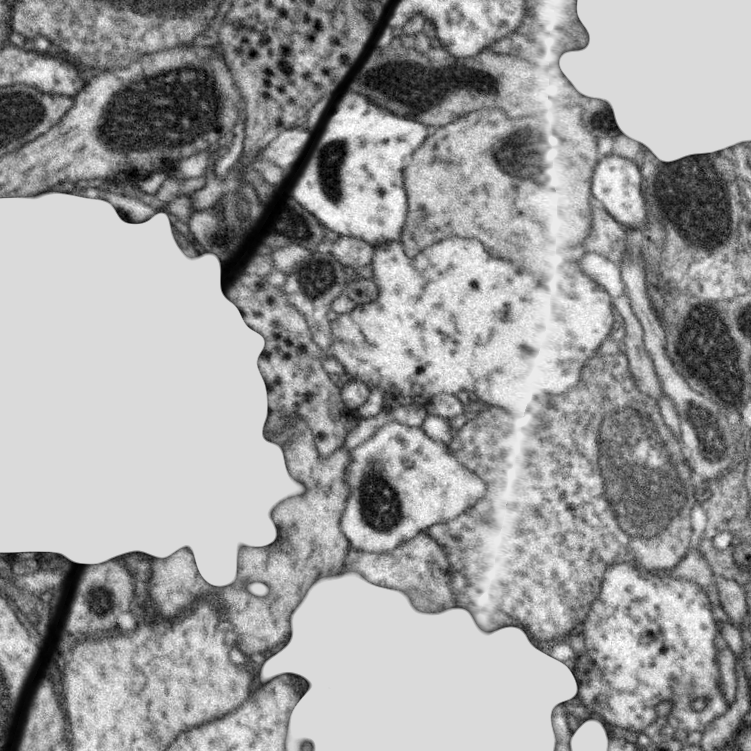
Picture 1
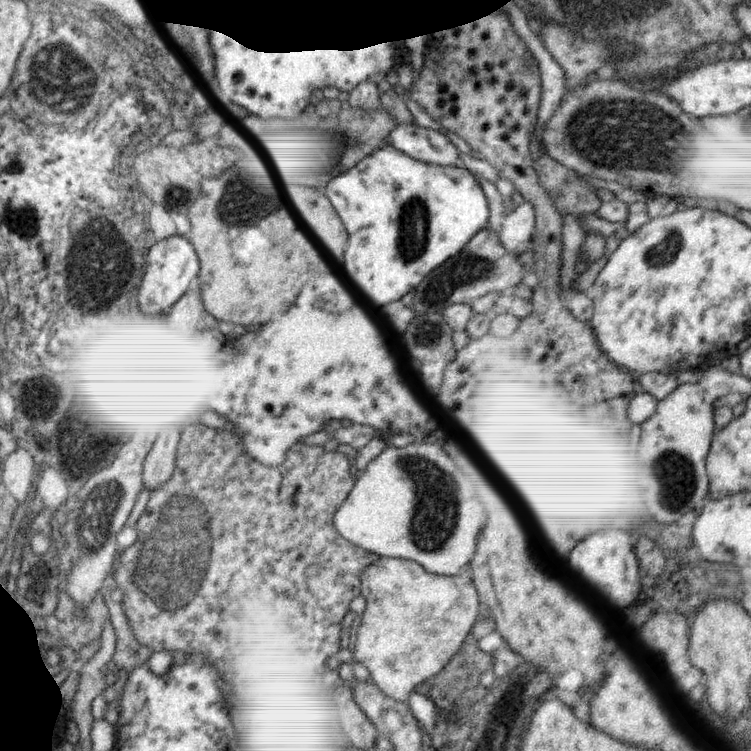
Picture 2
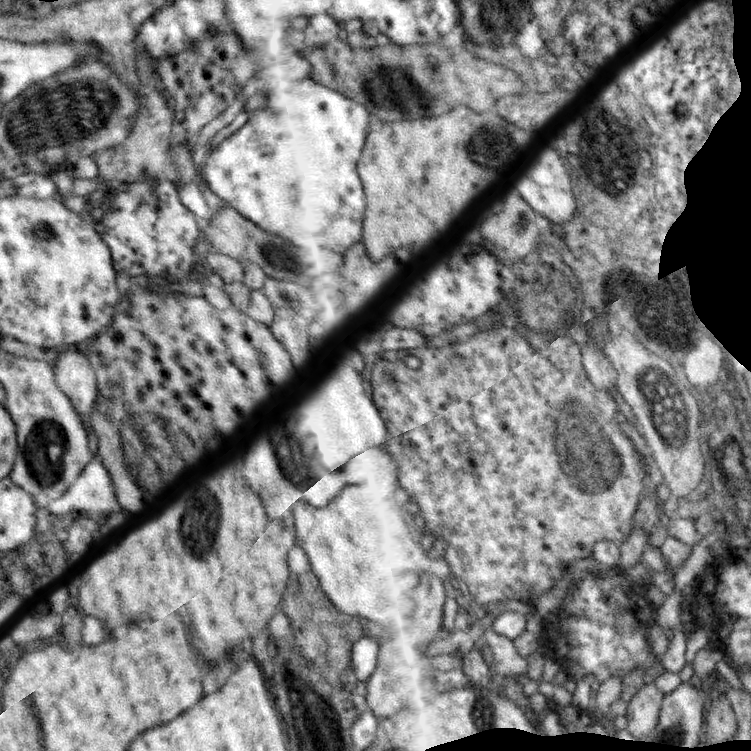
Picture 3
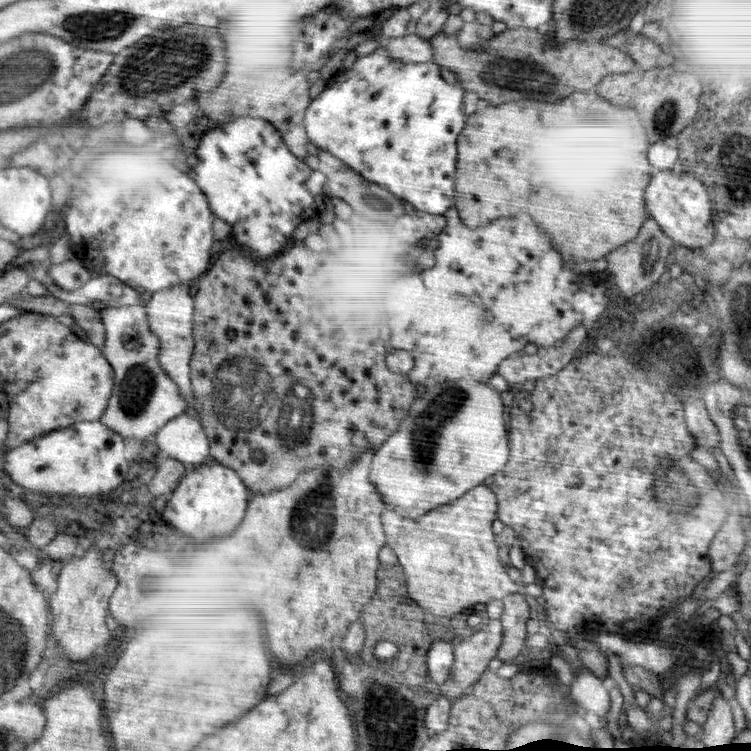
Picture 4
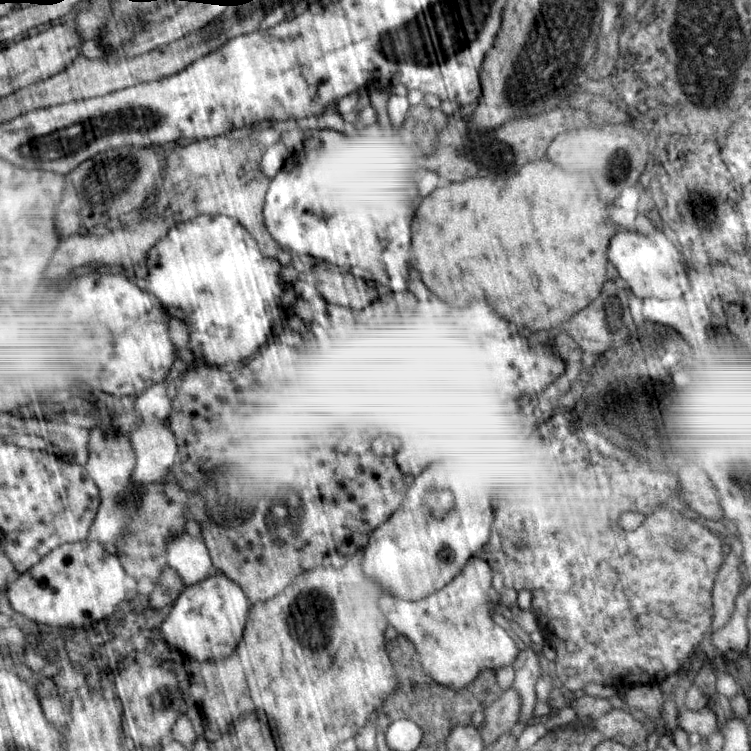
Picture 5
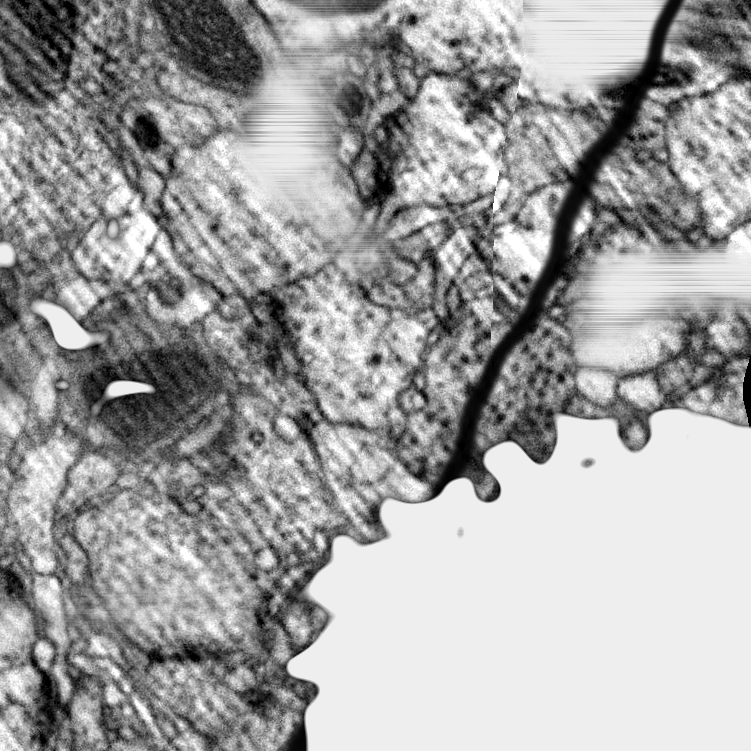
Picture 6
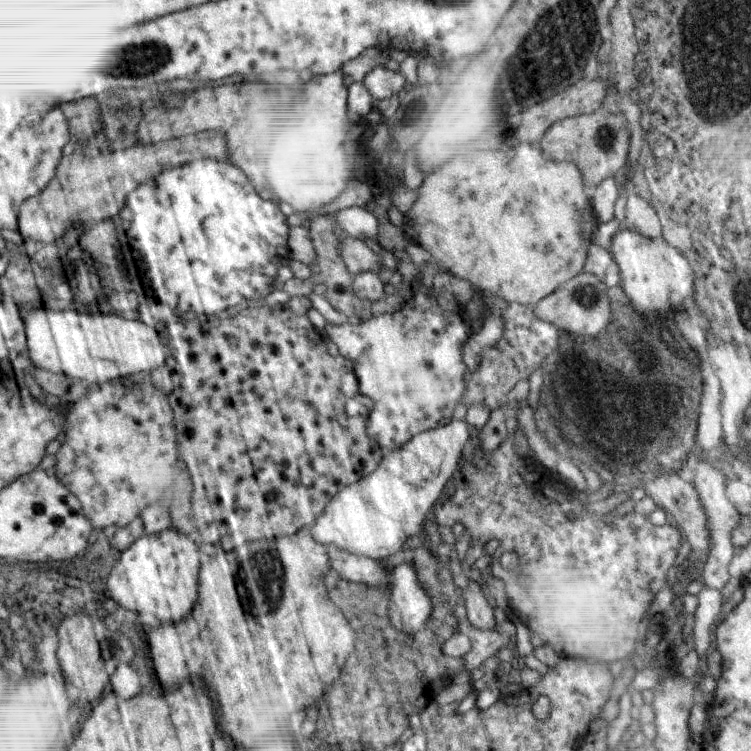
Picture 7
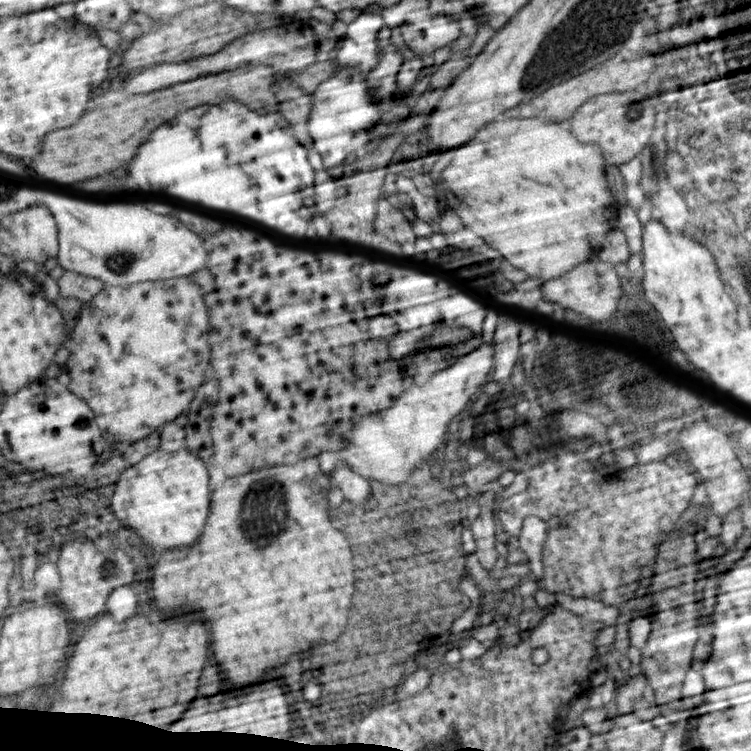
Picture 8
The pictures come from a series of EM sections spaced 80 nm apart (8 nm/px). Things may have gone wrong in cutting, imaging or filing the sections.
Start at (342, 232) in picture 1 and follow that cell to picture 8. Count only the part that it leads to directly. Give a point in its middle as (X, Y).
(343, 111)

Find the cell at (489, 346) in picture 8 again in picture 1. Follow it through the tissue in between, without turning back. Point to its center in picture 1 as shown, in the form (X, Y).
(400, 481)

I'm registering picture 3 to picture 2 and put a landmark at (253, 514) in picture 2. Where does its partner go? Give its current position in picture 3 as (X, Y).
(505, 404)

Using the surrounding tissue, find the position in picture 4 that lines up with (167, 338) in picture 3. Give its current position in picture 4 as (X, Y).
(264, 280)

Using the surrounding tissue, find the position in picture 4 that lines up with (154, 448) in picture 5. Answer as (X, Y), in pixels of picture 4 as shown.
(170, 340)

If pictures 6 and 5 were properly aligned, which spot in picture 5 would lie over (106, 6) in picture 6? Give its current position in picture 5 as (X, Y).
(638, 35)

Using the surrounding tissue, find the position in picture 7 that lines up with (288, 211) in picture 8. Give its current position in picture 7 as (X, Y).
(262, 258)

